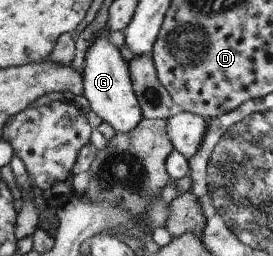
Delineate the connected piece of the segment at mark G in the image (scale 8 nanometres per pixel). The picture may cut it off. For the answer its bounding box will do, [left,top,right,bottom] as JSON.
[81,27,142,133]

